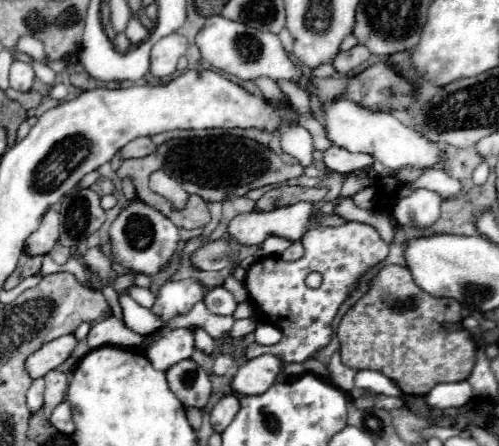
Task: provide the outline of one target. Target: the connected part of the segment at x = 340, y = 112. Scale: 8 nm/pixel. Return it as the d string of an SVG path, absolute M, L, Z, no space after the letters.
M337 97L331 101L323 103L323 115L325 115L325 135L327 139L343 147L347 151L361 151L373 155L373 171L371 171L371 181L375 183L377 177L383 173L393 173L401 167L431 167L439 161L439 151L441 147L437 143L427 141L421 137L415 129L399 123L389 111L379 111L365 107L361 103L349 101L345 97Z

